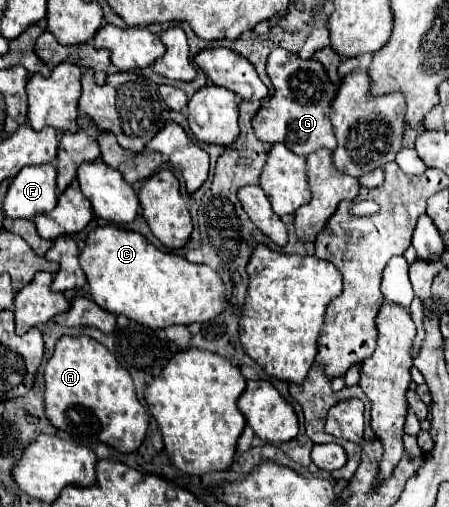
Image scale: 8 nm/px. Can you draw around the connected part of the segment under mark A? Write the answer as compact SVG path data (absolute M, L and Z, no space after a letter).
M62 336L44 368L44 406L50 424L68 432L78 444L104 442L118 452L134 452L144 442L148 414L138 402L130 374L100 342L90 336Z

